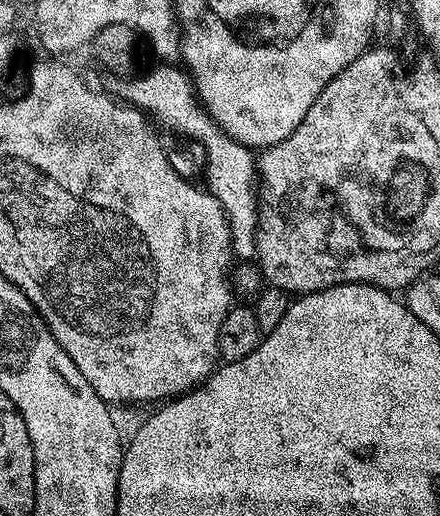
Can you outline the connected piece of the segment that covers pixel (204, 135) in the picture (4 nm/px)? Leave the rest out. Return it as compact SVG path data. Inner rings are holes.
M172 65L165 70L160 70L156 76L152 77L150 84L130 94L136 103L140 101L148 103L150 111L160 114L169 127L178 131L185 131L189 137L195 135L195 138L201 138L206 143L207 150L210 152L210 187L213 188L218 198L226 204L226 210L231 213L230 220L233 220L232 235L230 236L230 249L233 258L238 261L253 260L256 255L255 235L258 229L258 200L254 188L255 156L252 154L251 148L226 137L221 130L212 130L214 132L212 133L204 127L208 121L196 102L193 84L188 80L187 72L175 66ZM169 87L178 93L165 97L163 91L168 90Z

